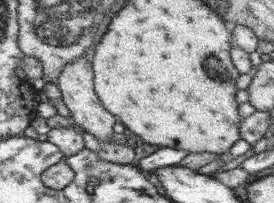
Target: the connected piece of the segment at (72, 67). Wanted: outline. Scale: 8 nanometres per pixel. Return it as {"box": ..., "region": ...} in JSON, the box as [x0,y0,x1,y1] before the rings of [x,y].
{"box":[57,55,118,143],"region":[[[81,55],[79,59],[75,59],[63,67],[63,73],[59,77],[57,86],[62,93],[61,100],[70,111],[77,126],[85,129],[87,133],[95,135],[99,141],[107,141],[107,143],[112,140],[116,141],[118,137],[115,135],[113,127],[117,123],[117,117],[103,106],[103,102],[95,90],[95,72],[91,57]]]}

